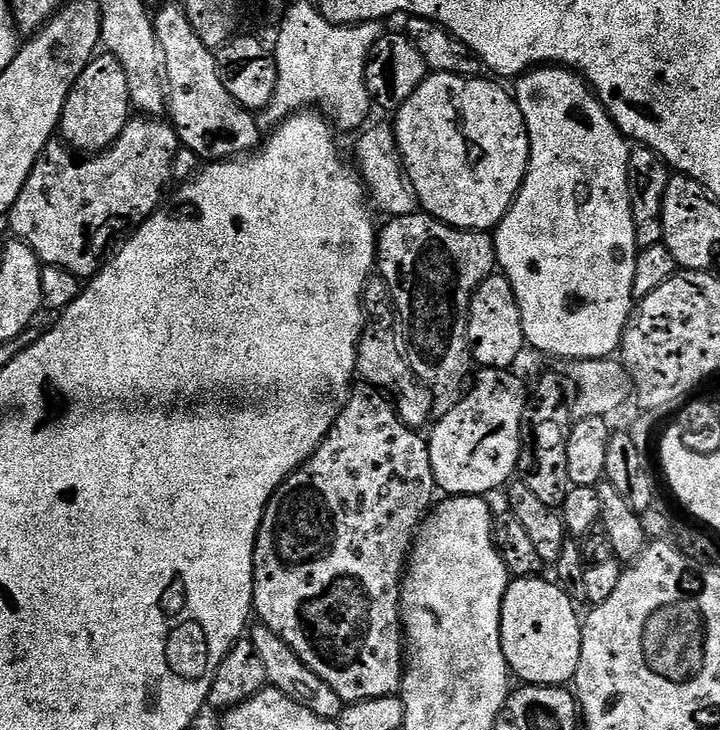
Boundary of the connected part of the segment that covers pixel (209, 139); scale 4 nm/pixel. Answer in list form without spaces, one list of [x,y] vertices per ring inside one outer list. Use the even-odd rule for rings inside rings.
[[[172,2],[157,13],[155,11],[153,24],[162,54],[166,54],[166,116],[176,129],[181,145],[204,162],[240,158],[261,147],[262,129],[257,117],[239,104],[234,94],[226,90],[226,86],[222,86],[222,78],[218,78],[215,51],[205,46],[198,34],[194,33],[179,3]]]

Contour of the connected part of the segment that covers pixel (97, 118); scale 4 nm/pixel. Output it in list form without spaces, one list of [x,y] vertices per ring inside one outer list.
[[[97,54],[84,67],[82,74],[74,82],[74,86],[66,98],[66,106],[60,115],[59,135],[62,137],[63,143],[77,153],[95,154],[103,152],[115,142],[118,134],[122,134],[122,130],[129,122],[131,108],[130,86],[126,86],[126,70],[122,70],[122,62],[118,62],[118,58],[114,56]]]

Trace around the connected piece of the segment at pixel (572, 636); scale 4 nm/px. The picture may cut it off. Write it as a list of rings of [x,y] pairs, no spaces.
[[[539,575],[521,576],[508,585],[500,611],[500,641],[511,675],[525,685],[564,686],[575,681],[582,650],[581,617],[564,589]]]

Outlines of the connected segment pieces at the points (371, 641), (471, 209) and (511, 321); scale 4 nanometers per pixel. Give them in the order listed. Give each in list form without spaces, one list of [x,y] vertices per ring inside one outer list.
[[[357,383],[354,388],[354,404],[345,406],[340,411],[336,425],[329,430],[326,438],[314,450],[314,454],[305,464],[295,468],[282,486],[270,498],[270,502],[264,511],[264,517],[260,523],[260,529],[256,535],[256,549],[254,550],[254,562],[252,563],[252,606],[259,623],[268,628],[286,642],[338,694],[338,698],[344,700],[345,705],[353,704],[359,700],[370,698],[382,698],[394,696],[401,691],[406,667],[406,648],[402,643],[402,621],[400,619],[400,586],[406,571],[406,561],[412,551],[412,542],[416,539],[416,533],[433,507],[432,495],[437,495],[434,470],[430,466],[430,454],[428,442],[415,428],[409,428],[400,416],[397,405],[380,389],[373,384]]]
[[[433,72],[424,77],[418,90],[414,90],[414,94],[410,94],[410,98],[406,98],[404,105],[394,113],[397,150],[403,163],[407,182],[419,200],[419,207],[427,215],[433,216],[435,220],[440,220],[443,224],[449,224],[452,228],[467,228],[473,232],[488,232],[495,229],[500,220],[507,214],[508,207],[516,201],[518,190],[523,185],[524,175],[528,169],[528,155],[530,154],[526,122],[522,118],[522,110],[516,105],[515,95],[509,89],[507,92],[506,89],[499,88],[498,85],[491,84],[490,81],[484,79]]]
[[[503,274],[487,276],[478,286],[478,290],[472,295],[472,301],[468,307],[468,349],[472,351],[472,359],[481,369],[513,367],[512,363],[520,356],[520,351],[525,351],[526,341],[522,330],[522,314],[518,310],[518,302],[514,298],[514,290],[510,282]]]

